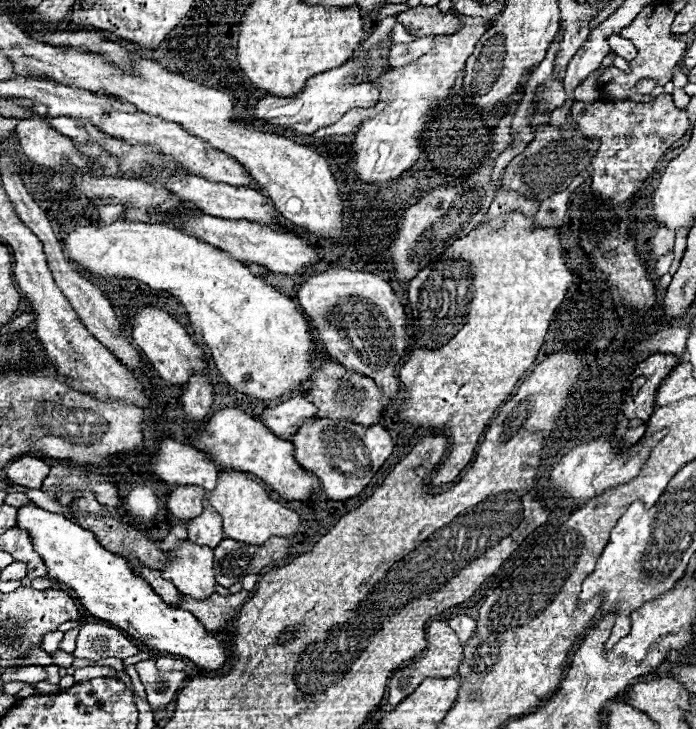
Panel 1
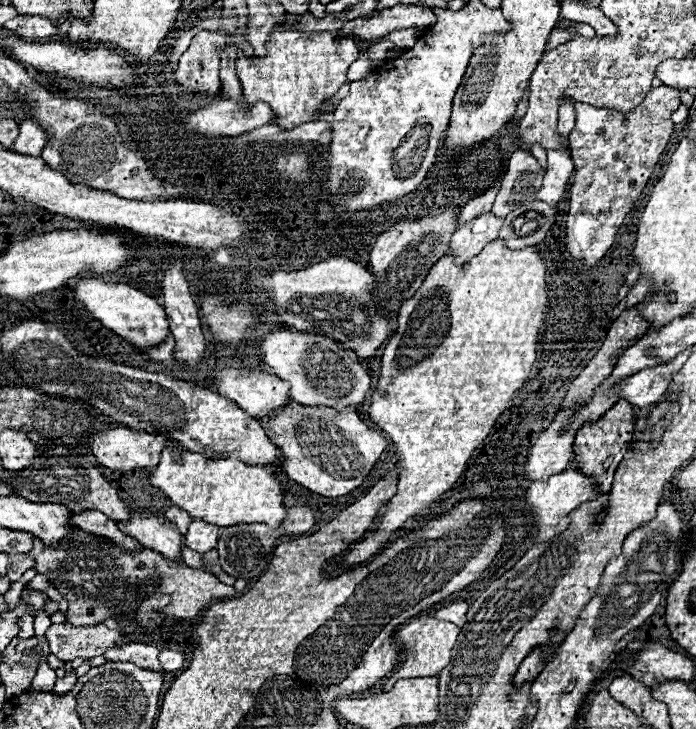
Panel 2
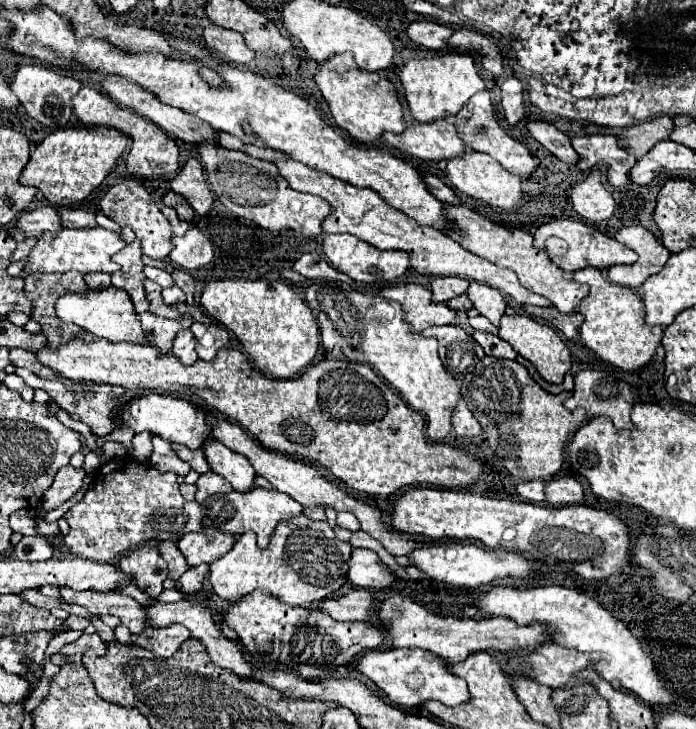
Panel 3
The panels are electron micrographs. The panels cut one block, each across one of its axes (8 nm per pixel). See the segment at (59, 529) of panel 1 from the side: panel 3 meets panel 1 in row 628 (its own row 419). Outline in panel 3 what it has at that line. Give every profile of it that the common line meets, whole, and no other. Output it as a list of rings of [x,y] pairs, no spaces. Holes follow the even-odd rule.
[[[146,394],[142,398],[132,400],[122,410],[122,422],[126,426],[130,426],[134,432],[148,430],[148,432],[152,432],[152,434],[156,434],[168,442],[178,442],[178,444],[184,444],[192,450],[202,448],[204,442],[208,438],[212,438],[212,428],[206,422],[204,410],[196,408],[194,404],[190,404],[182,398],[174,398],[168,394]]]

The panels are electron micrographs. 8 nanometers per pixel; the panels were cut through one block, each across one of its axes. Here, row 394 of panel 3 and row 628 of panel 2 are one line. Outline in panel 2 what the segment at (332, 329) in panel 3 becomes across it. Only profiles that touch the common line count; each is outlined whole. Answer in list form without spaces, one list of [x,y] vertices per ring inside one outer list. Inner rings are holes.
[[[418,616],[412,618],[412,622],[404,624],[398,632],[396,632],[396,642],[402,646],[404,652],[404,660],[400,662],[398,668],[394,668],[394,672],[388,676],[384,690],[390,692],[394,688],[394,684],[402,678],[424,678],[424,676],[438,676],[442,668],[448,666],[450,662],[450,650],[456,644],[456,638],[460,634],[460,628],[456,624],[432,618],[432,616]]]

